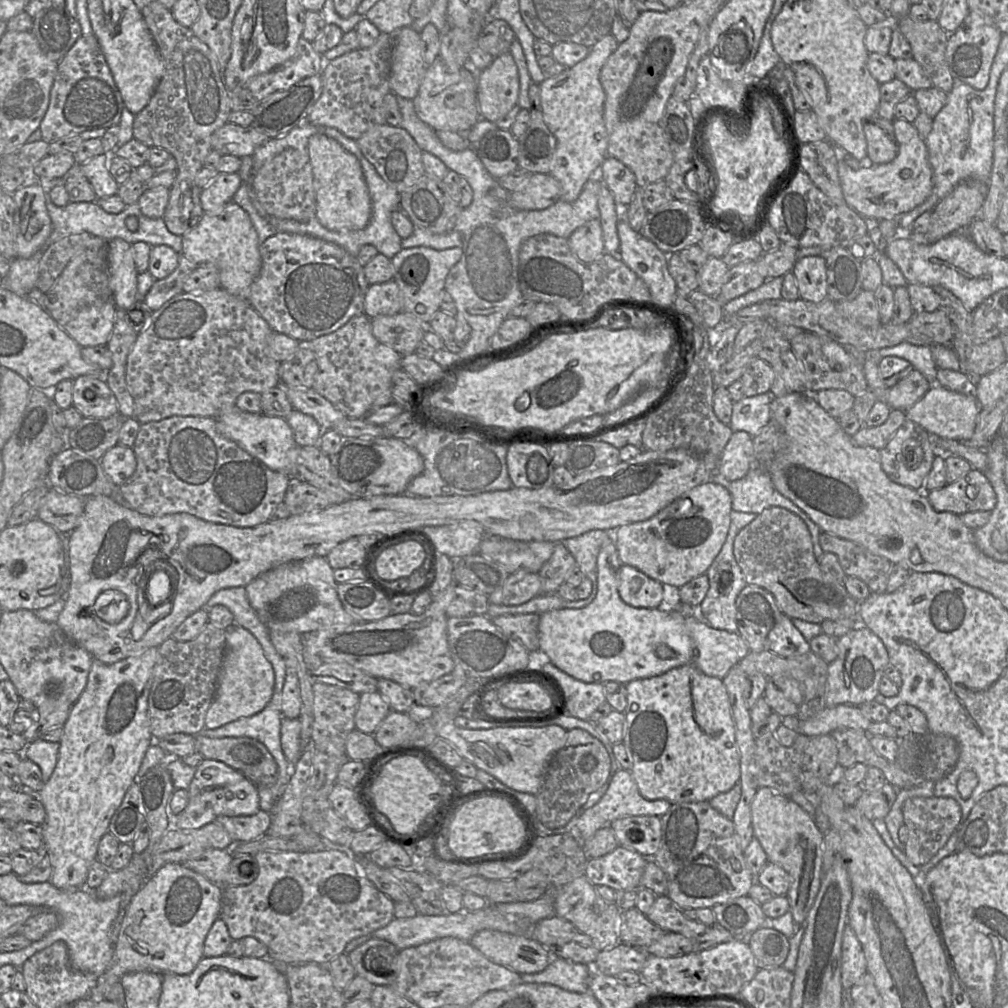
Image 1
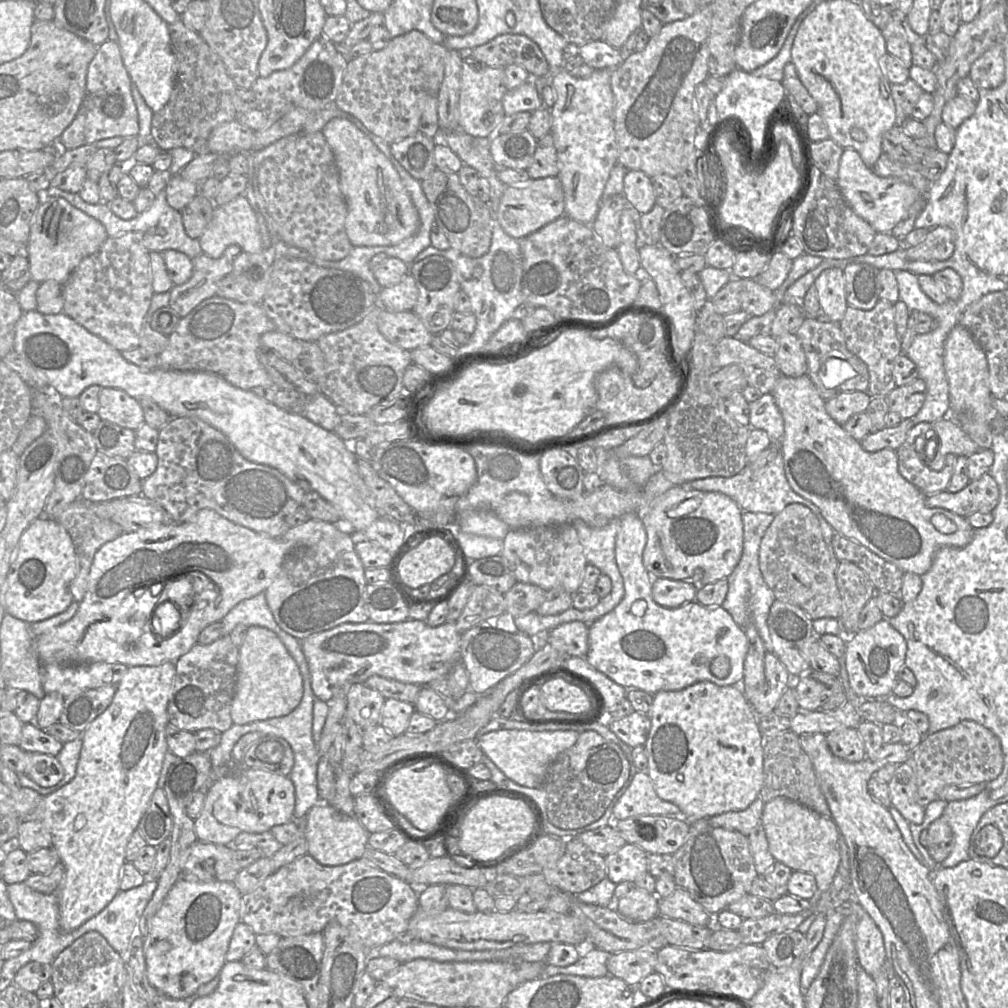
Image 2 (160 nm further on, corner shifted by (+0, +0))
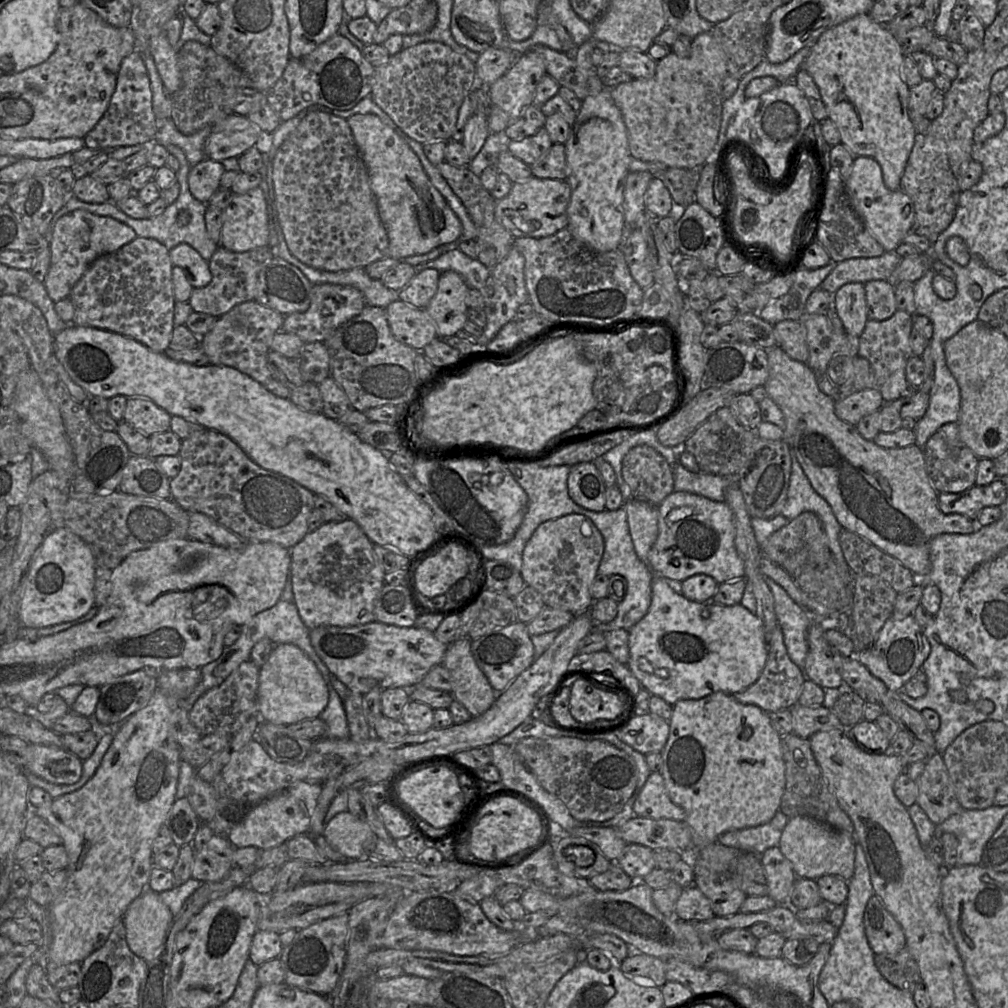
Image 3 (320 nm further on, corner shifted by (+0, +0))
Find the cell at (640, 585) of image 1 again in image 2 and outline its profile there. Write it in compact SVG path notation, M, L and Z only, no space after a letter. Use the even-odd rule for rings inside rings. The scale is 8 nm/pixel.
M657 578L652 585L654 601L666 608L677 608L695 601L697 591L693 584L681 580Z

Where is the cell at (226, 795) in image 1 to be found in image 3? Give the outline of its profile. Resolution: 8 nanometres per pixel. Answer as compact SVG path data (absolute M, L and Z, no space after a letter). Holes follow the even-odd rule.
M298 782L249 807L225 837L234 848L253 846L268 850L284 844L297 835L309 834L312 818L322 791L321 785Z

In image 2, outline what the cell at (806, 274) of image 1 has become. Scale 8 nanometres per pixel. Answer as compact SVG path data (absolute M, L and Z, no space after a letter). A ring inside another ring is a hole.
M840 268L824 270L815 280L813 287L825 318L839 323L848 308L845 292L845 278Z

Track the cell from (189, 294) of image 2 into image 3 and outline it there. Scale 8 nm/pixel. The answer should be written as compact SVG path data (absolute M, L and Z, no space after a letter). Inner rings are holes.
M219 246L208 261L212 275L210 283L202 288L194 288L187 303L196 313L220 317L236 305L254 301L257 295L259 272L265 263L274 257L276 256L269 246L262 246L245 252L233 252Z

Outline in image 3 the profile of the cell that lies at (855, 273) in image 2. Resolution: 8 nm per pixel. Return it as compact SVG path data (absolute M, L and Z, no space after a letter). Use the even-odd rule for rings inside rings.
M872 280L864 283L869 319L883 321L898 310L894 286L888 280Z

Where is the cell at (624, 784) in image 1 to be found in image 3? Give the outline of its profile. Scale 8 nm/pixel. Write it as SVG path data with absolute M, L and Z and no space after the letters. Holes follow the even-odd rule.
M651 772L633 805L635 815L652 819L685 821L685 810L669 797L660 772Z

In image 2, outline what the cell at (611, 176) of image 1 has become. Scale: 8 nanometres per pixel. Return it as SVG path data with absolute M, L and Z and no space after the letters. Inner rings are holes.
M627 171L624 177L623 195L628 202L628 206L634 207L641 214L649 212L656 205L656 197L652 185L652 178L647 176L642 171Z

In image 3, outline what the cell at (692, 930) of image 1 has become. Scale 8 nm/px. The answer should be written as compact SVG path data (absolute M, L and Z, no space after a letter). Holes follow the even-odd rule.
M694 885L683 889L674 915L683 921L707 921L715 917L709 899Z

